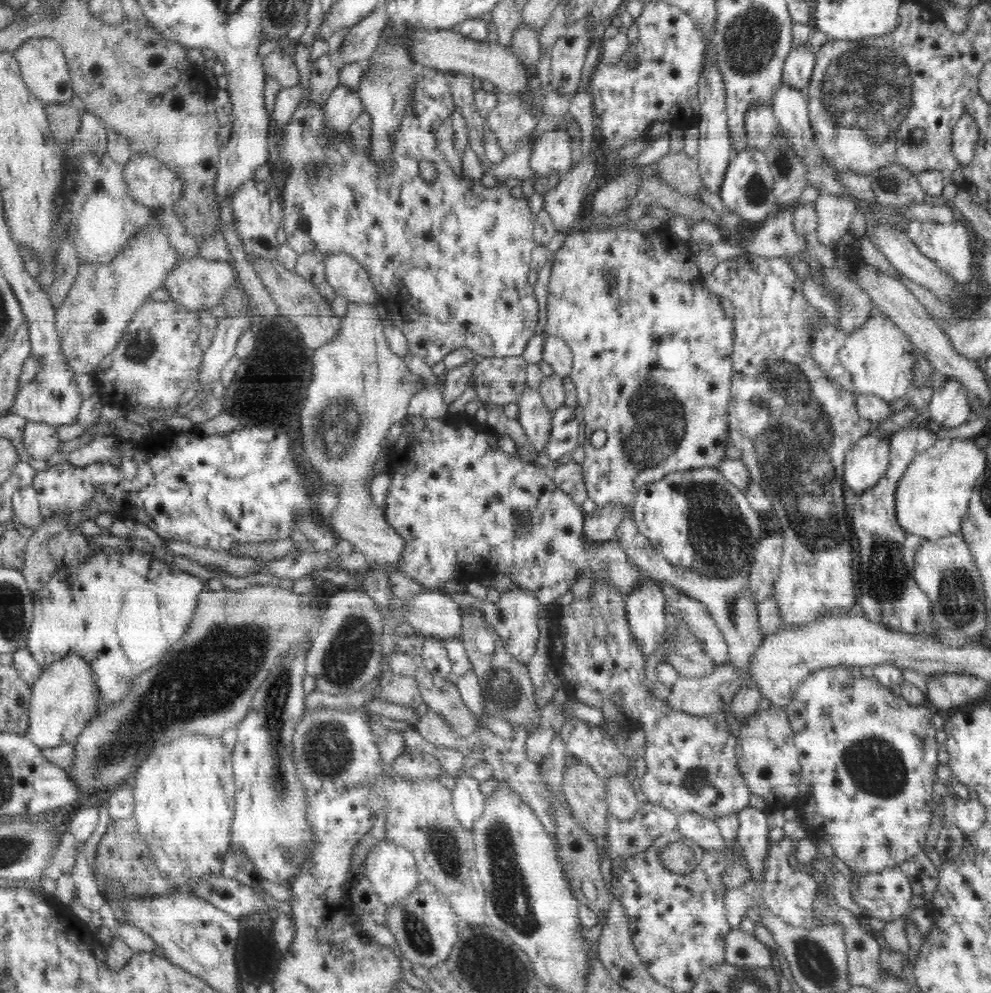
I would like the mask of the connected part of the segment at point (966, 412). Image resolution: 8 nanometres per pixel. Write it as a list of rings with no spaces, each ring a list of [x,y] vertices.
[[[948,377],[944,386],[938,387],[928,404],[929,418],[944,428],[954,428],[970,420],[970,404],[966,397],[967,390],[956,379]]]

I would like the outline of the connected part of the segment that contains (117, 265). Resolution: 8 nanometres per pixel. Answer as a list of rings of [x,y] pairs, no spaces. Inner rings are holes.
[[[153,209],[151,223],[138,232],[109,263],[79,263],[75,282],[55,311],[62,355],[77,376],[94,376],[103,358],[115,349],[137,308],[150,300],[149,294],[154,289],[163,287],[166,275],[179,262],[179,254],[167,240],[158,211],[162,209]]]

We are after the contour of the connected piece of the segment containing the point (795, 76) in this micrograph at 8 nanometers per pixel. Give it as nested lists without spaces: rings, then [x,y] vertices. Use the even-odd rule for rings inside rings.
[[[810,42],[792,47],[783,64],[783,81],[796,89],[806,89],[812,76],[816,53]]]

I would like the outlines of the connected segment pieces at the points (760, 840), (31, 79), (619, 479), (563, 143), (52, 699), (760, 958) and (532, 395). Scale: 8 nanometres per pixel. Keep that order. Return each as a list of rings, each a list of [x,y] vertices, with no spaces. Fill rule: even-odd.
[[[748,804],[736,815],[739,820],[737,840],[749,865],[750,878],[753,882],[761,883],[771,843],[768,838],[768,812]]]
[[[31,38],[12,52],[19,62],[19,70],[30,93],[38,97],[43,105],[71,102],[73,91],[70,85],[70,69],[62,47],[51,38]]]
[[[624,224],[615,227],[608,227],[608,230],[595,230],[593,232],[589,231],[575,231],[566,237],[564,245],[555,253],[555,259],[553,260],[553,265],[551,269],[551,277],[549,278],[549,284],[547,286],[548,295],[546,298],[546,325],[544,328],[544,333],[552,336],[556,336],[566,341],[566,344],[571,348],[573,354],[573,363],[571,368],[571,373],[569,374],[572,378],[572,382],[576,387],[577,400],[579,402],[580,410],[584,413],[584,423],[585,434],[589,438],[595,430],[604,430],[607,434],[607,440],[604,446],[601,448],[595,448],[587,439],[583,446],[584,449],[584,460],[582,460],[582,478],[585,482],[585,487],[587,488],[587,496],[591,498],[597,506],[605,505],[608,503],[616,503],[618,505],[624,505],[626,510],[630,512],[631,506],[633,505],[636,493],[640,487],[644,484],[648,484],[657,480],[660,480],[663,476],[666,476],[669,472],[676,471],[689,471],[700,467],[712,467],[714,469],[718,468],[719,462],[726,457],[726,444],[730,442],[727,433],[728,430],[728,405],[731,399],[731,378],[733,376],[734,367],[732,366],[732,346],[734,342],[734,319],[726,316],[726,312],[720,303],[720,297],[714,295],[705,284],[705,276],[700,273],[700,268],[696,263],[697,252],[695,245],[690,241],[683,241],[676,236],[676,234],[671,233],[671,230],[666,225],[666,230],[650,230],[650,232],[642,232],[642,230],[627,230],[624,228]],[[604,272],[616,272],[618,276],[618,282],[616,286],[608,286],[606,280],[604,280]]]
[[[552,130],[540,135],[529,161],[535,178],[566,174],[572,167],[571,142],[571,137],[564,130]]]
[[[72,654],[49,664],[31,686],[28,705],[28,738],[38,747],[54,748],[74,742],[89,722],[94,719],[100,706],[95,674],[88,661]]]
[[[740,928],[731,929],[725,940],[725,962],[738,967],[770,970],[772,950],[768,945]]]
[[[526,385],[523,395],[517,400],[518,420],[524,427],[528,441],[538,454],[545,452],[545,444],[551,431],[552,413],[546,408],[539,392]]]

